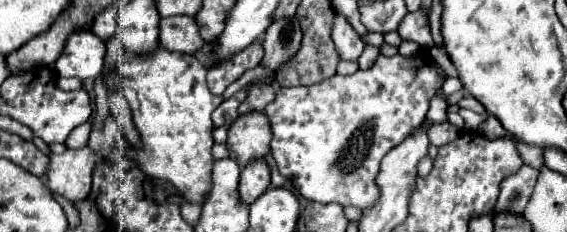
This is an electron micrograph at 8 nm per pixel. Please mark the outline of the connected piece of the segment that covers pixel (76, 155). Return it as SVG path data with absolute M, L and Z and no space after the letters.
M89 148L65 150L63 154L51 154L51 168L47 174L47 186L51 192L59 192L69 202L79 202L91 192L91 172L97 158L103 158L107 148L95 156Z

